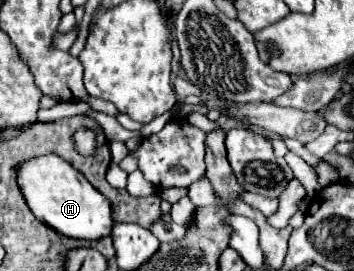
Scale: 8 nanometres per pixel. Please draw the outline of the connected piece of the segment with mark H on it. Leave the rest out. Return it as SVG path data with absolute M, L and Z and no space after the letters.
M56 154L38 156L24 162L18 170L18 182L34 216L56 232L78 240L100 240L112 234L114 218L108 198L104 198L78 170Z

